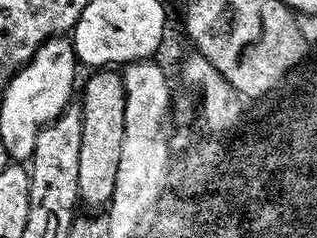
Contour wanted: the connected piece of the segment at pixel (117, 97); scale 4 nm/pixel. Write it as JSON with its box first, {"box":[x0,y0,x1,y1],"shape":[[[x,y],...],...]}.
{"box":[78,68,125,207],"shape":[[[97,68],[85,82],[85,96],[79,100],[83,120],[83,144],[79,144],[78,199],[89,206],[108,207],[113,201],[119,156],[123,156],[125,124],[125,79],[113,68]]]}

